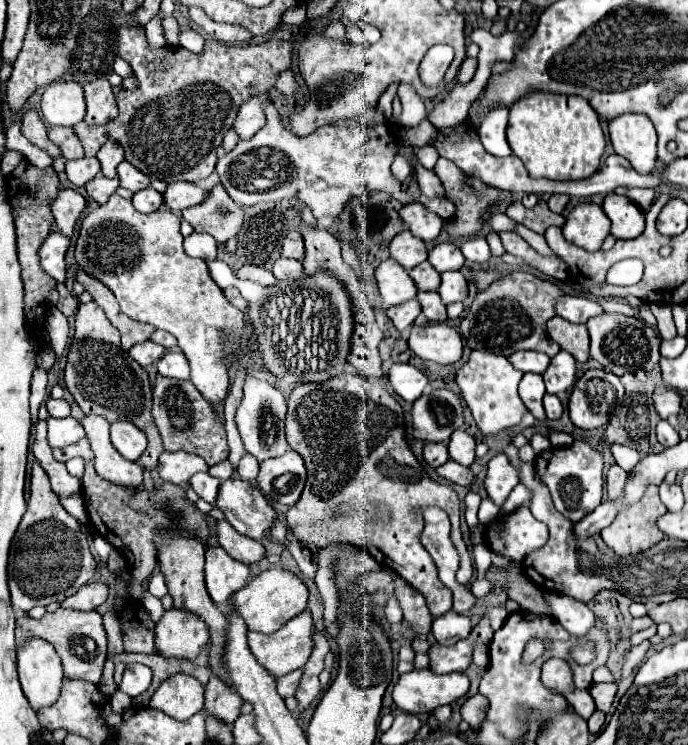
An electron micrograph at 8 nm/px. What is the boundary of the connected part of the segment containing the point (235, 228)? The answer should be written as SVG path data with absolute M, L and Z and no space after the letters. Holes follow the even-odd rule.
M222 185L212 187L208 199L200 203L200 207L190 207L182 211L182 217L194 227L196 233L212 235L218 245L224 245L230 237L240 231L242 215L242 207L228 197ZM220 207L224 207L226 213L222 213Z

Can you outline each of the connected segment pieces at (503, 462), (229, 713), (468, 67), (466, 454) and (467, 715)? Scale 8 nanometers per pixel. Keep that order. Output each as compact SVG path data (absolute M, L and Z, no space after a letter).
M498 453L488 461L488 473L486 473L486 491L494 499L494 503L504 503L504 499L510 495L510 491L518 485L518 471L508 463L508 457Z
M210 677L206 683L206 703L204 707L208 709L210 715L234 723L236 717L240 715L240 699L236 699L236 693L220 679L220 677Z
M466 59L462 63L462 67L460 67L460 71L458 71L456 81L452 85L456 85L456 83L468 83L474 77L474 73L476 73L476 59Z
M456 429L448 443L450 457L462 465L470 465L474 461L474 447L476 447L476 441L462 429Z
M474 695L468 699L468 705L462 705L462 719L478 729L486 717L486 709L488 709L488 699L486 697L480 697L480 695Z

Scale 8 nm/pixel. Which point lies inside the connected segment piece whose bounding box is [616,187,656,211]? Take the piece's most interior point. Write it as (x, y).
(643, 198)

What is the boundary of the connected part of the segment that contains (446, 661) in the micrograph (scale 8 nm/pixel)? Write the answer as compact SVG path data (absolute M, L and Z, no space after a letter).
M470 635L450 647L434 643L430 647L430 669L434 673L452 673L452 671L464 671L472 661L472 645L484 643L478 641L478 635Z

